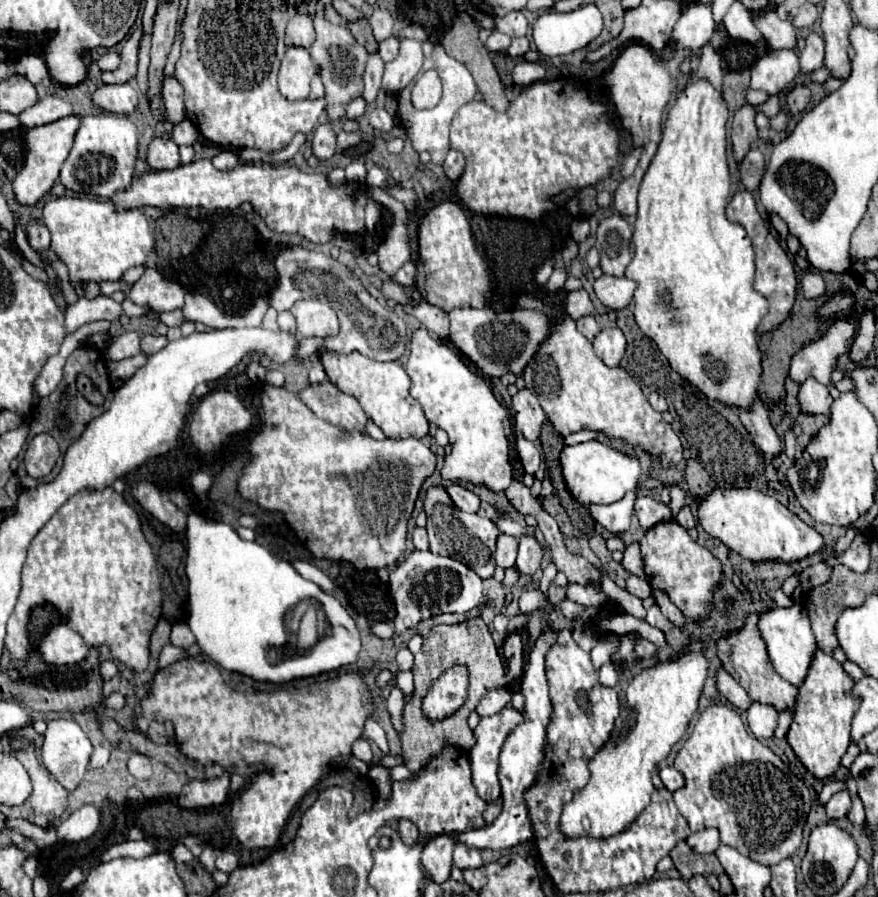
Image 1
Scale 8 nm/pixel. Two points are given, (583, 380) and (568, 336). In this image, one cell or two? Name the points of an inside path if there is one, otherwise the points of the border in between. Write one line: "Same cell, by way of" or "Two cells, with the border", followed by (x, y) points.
Same cell, by way of (575, 359)

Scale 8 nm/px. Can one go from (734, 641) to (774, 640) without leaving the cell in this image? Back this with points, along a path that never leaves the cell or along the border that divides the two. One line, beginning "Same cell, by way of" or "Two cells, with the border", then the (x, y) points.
Two cells, with the border (758, 613), (757, 628), (761, 633), (763, 642), (765, 642), (769, 660), (775, 672), (783, 680), (787, 680), (793, 686), (798, 687)

